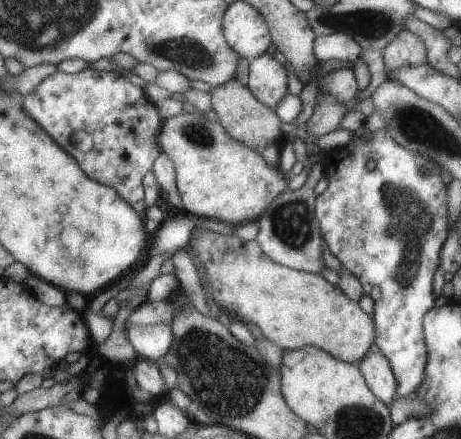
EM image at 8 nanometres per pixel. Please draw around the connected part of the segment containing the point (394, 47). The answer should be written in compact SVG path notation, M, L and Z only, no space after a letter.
M404 30L394 37L394 41L382 53L388 71L394 71L398 67L426 64L427 52L422 38L410 30Z

